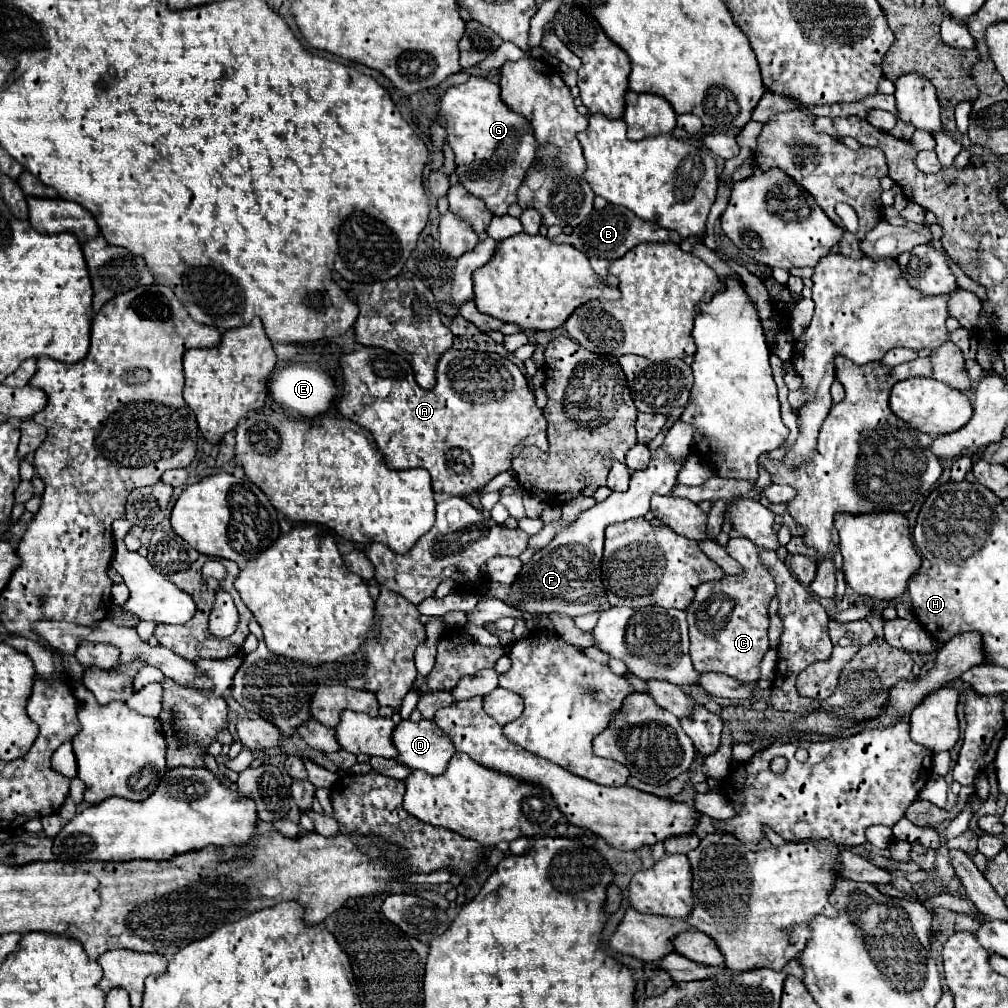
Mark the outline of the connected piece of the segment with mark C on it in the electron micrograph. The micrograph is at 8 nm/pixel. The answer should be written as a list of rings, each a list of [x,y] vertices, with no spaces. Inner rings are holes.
[[[733,537],[727,553],[743,563],[741,575],[727,575],[721,581],[703,583],[687,607],[691,659],[699,673],[725,673],[743,683],[759,681],[759,663],[769,651],[769,601],[775,597],[775,581],[759,559],[759,549],[745,537]]]

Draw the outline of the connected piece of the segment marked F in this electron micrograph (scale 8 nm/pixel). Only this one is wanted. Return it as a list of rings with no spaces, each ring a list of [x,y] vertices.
[[[657,447],[651,453],[651,463],[643,471],[631,475],[629,491],[611,493],[611,497],[595,507],[583,511],[579,519],[563,529],[545,549],[533,555],[529,563],[523,565],[517,581],[511,585],[513,593],[507,597],[507,605],[519,605],[531,615],[549,615],[563,613],[569,617],[587,615],[601,611],[601,605],[607,601],[605,589],[601,583],[601,557],[603,557],[603,531],[611,523],[621,523],[627,519],[643,517],[649,511],[651,495],[669,495],[677,483],[677,475],[683,469],[685,459],[673,459]]]

